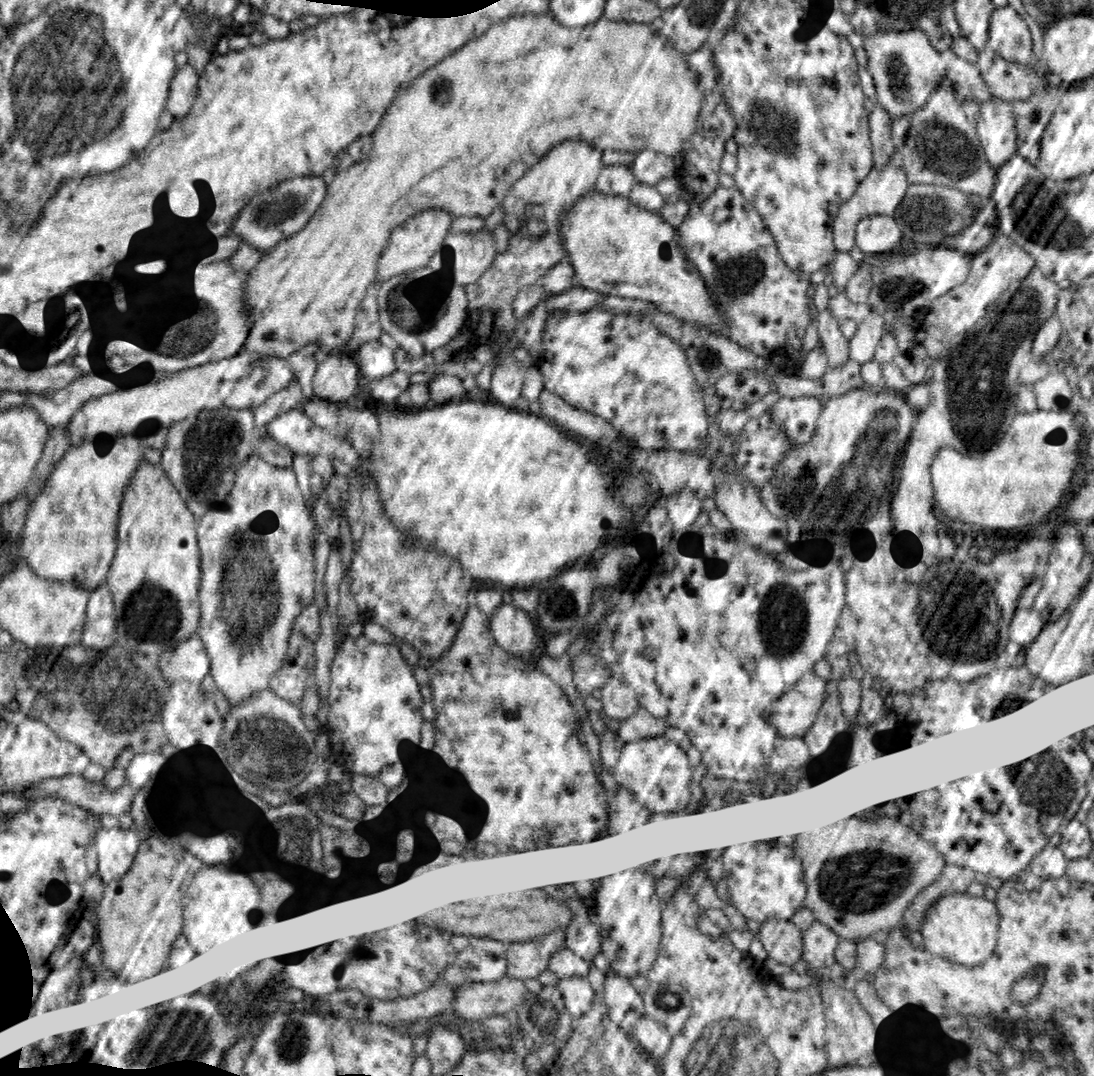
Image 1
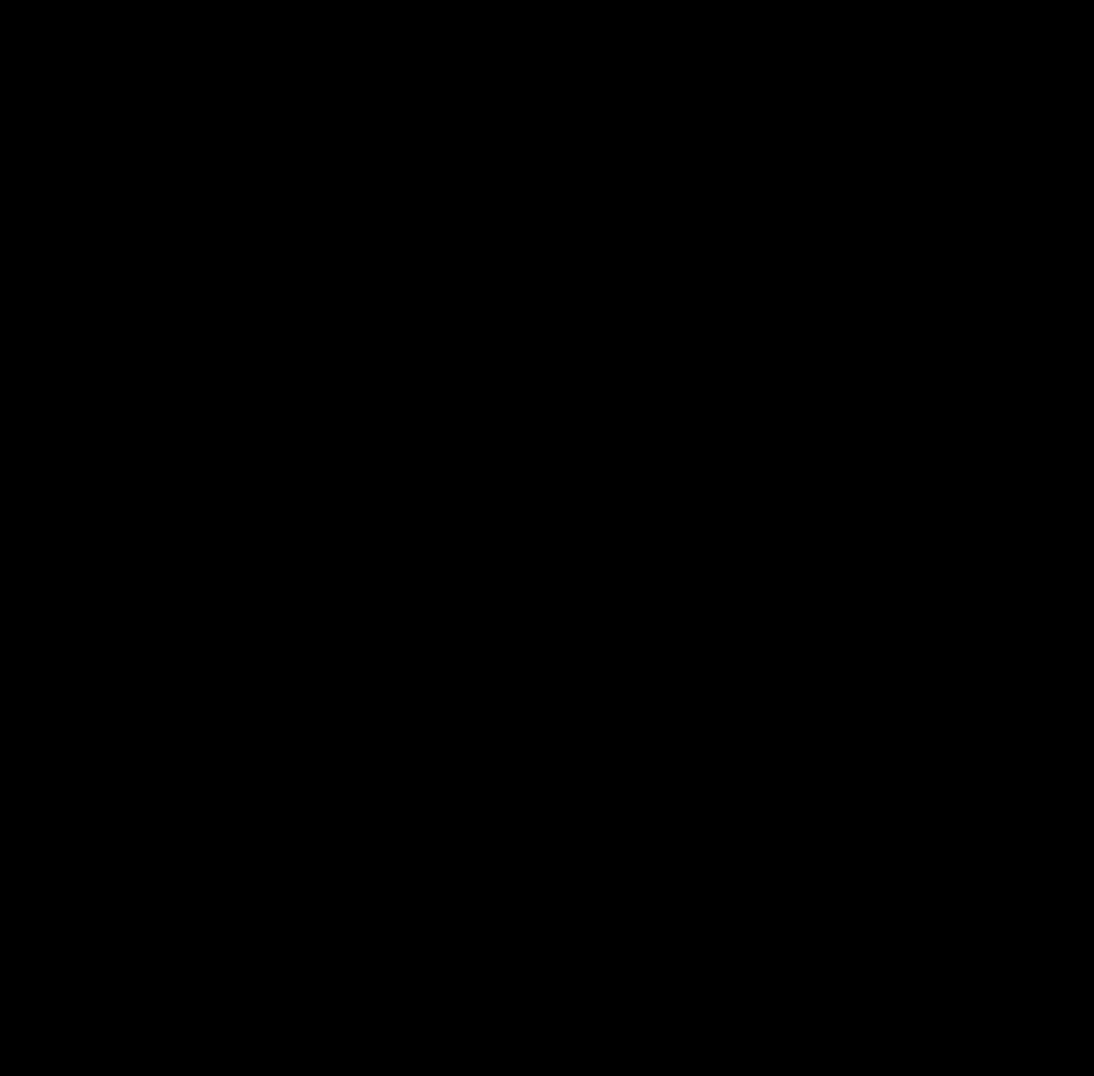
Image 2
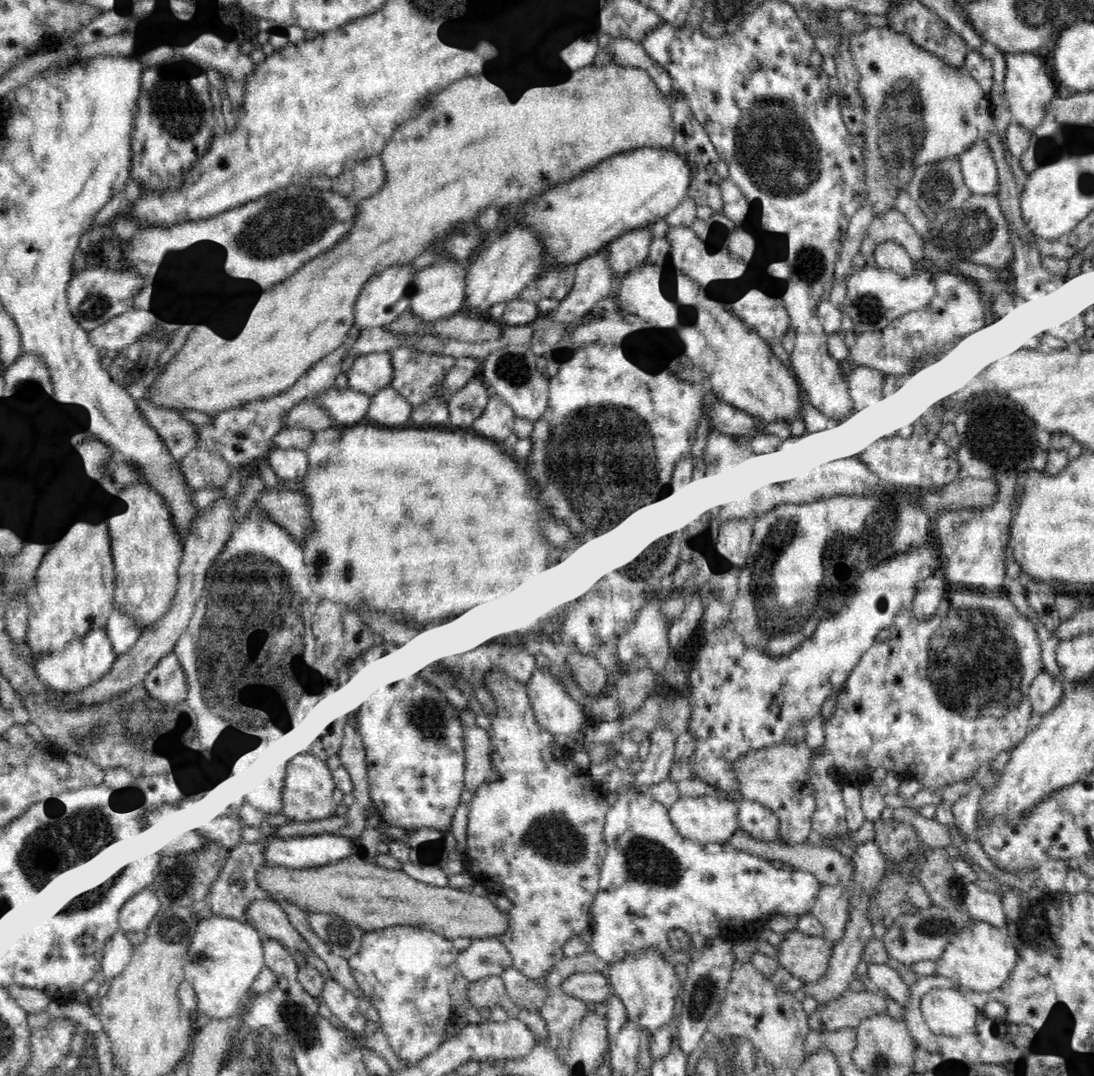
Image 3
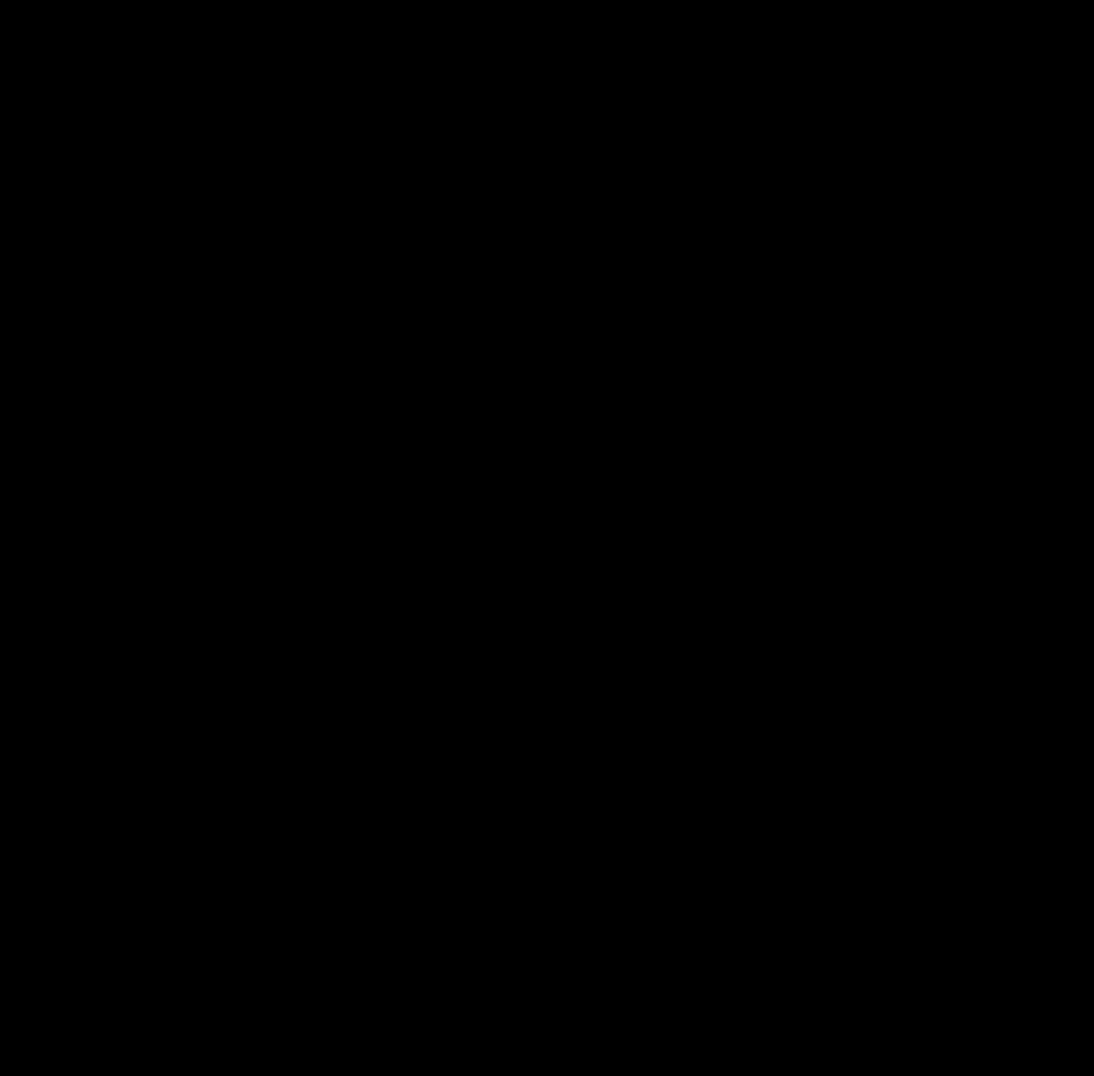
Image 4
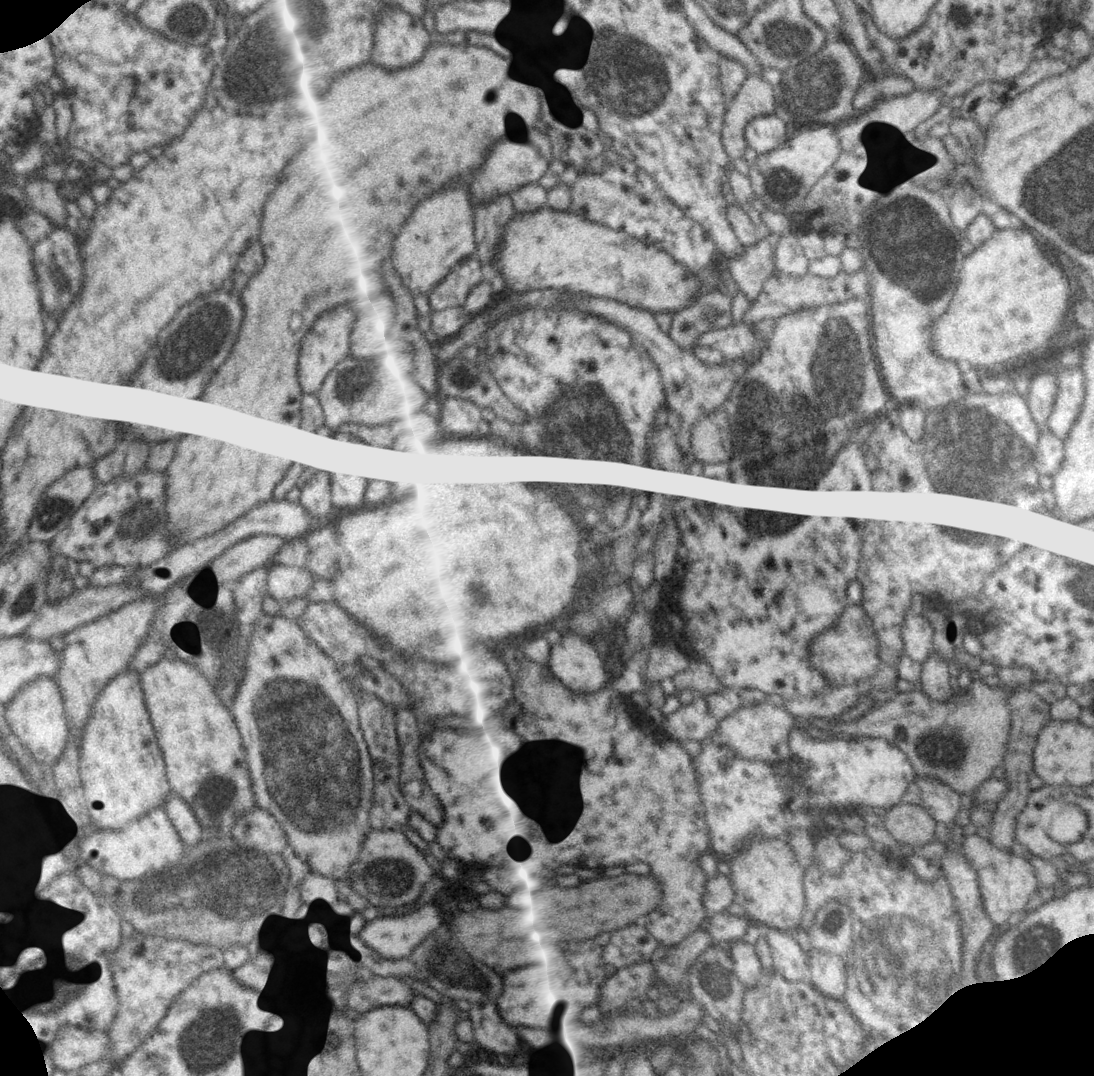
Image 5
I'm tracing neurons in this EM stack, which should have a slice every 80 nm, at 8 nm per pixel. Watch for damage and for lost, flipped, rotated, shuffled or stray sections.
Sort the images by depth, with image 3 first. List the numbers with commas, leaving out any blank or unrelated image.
3, 5, 1

